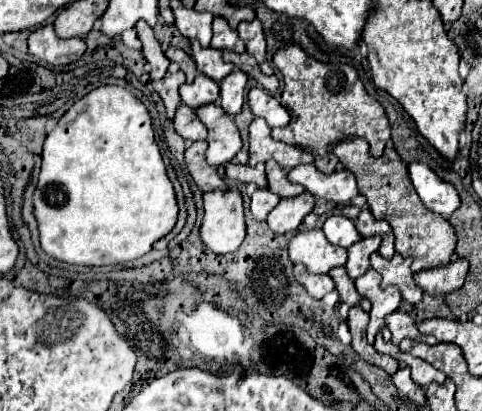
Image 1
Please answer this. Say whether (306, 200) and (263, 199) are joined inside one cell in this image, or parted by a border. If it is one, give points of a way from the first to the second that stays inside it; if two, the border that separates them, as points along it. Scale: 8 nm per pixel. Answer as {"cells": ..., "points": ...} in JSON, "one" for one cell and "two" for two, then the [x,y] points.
{"cells":"two","points":[[266,221],[268,215],[271,213],[271,210],[274,210],[277,207],[277,204],[279,204],[282,198]]}

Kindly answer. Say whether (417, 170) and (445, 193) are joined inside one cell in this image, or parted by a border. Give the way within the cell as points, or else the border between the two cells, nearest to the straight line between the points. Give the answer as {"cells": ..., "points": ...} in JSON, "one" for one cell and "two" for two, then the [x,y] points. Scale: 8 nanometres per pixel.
{"cells":"one","points":[[427,189]]}

